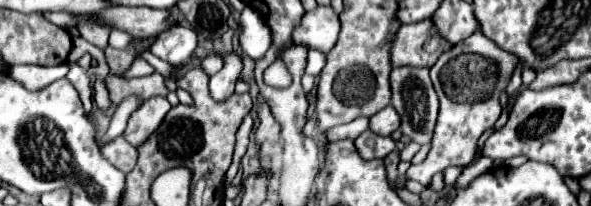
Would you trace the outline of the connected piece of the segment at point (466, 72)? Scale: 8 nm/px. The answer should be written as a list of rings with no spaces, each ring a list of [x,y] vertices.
[[[479,30],[437,60],[437,64],[431,68],[431,80],[441,106],[433,136],[433,148],[421,164],[407,170],[411,180],[429,186],[435,172],[443,172],[447,166],[467,166],[475,160],[479,136],[501,116],[499,94],[505,90],[517,60],[519,58],[515,54],[497,48],[497,44],[485,38]]]

